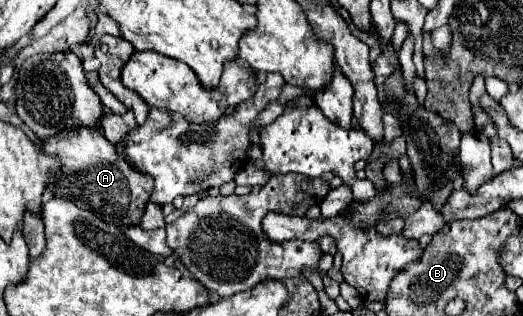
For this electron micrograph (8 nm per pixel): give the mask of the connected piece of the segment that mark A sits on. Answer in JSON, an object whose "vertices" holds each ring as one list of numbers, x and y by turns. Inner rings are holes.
{"vertices":[[104,112,104,116,100,118,100,128,82,126,70,132,70,136,52,136,44,142,42,150,46,154,54,154,60,160,60,170,56,172,56,176,46,188,56,198,74,200,78,208,92,210,96,216,100,216,110,224,134,226,140,222,144,208,150,200,150,190,154,186,154,180,150,180,150,176,138,172,116,150,116,146,120,144,120,138,124,138,132,128,136,128,134,114],[100,128,104,130,104,134]]}

